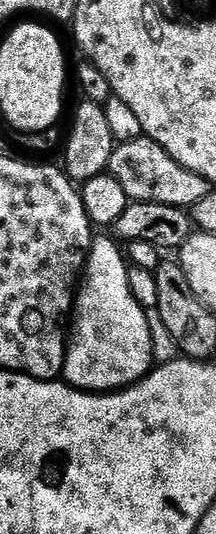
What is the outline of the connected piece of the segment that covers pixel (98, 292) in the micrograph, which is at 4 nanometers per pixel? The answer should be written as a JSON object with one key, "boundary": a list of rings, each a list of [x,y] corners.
{"boundary":[[[115,238],[91,240],[72,310],[74,329],[65,348],[63,378],[77,390],[89,393],[110,393],[139,382],[153,370],[153,328],[148,328],[147,312],[133,296],[129,287],[129,264],[125,261]]]}

